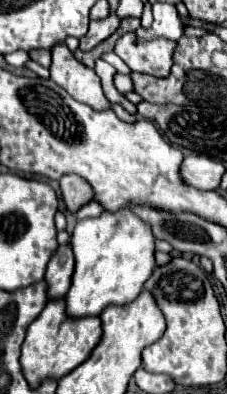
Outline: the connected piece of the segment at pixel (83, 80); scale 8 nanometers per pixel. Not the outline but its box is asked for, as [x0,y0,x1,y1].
[51,43,111,109]

